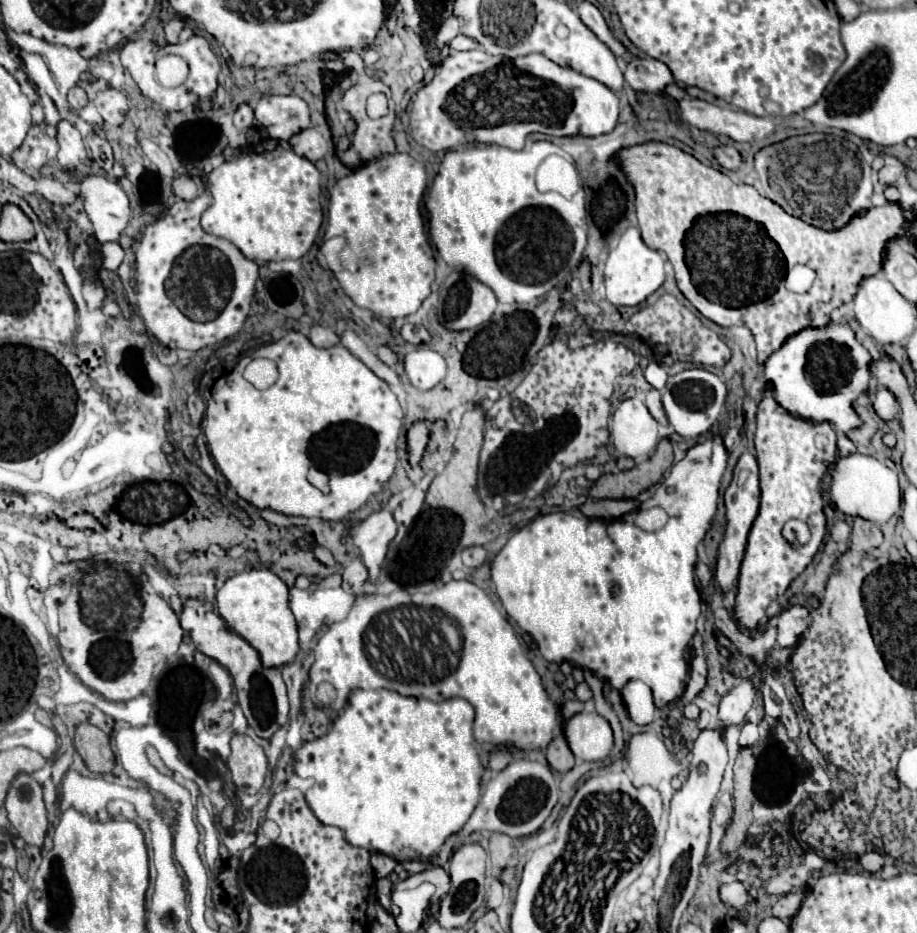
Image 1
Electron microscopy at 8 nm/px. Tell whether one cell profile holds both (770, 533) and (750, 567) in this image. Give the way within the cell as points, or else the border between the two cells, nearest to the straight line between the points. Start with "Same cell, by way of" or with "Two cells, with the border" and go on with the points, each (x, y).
Same cell, by way of (766, 560)

